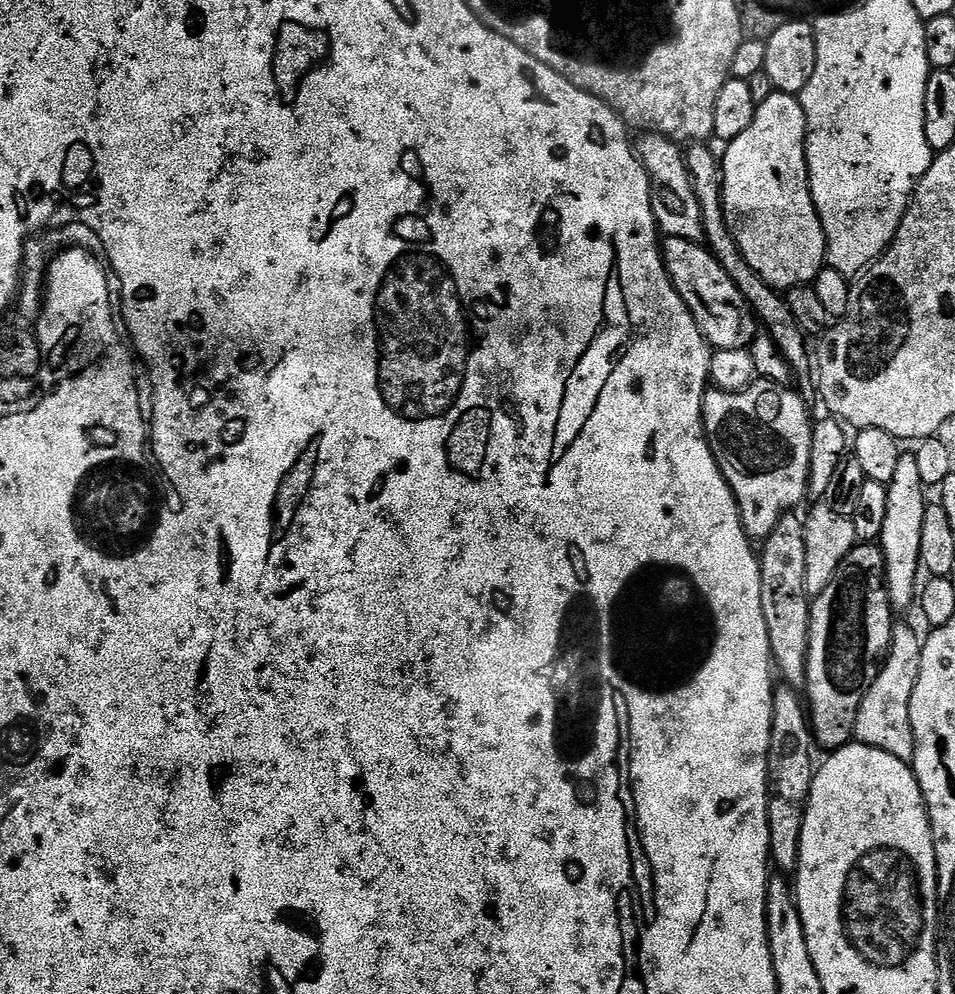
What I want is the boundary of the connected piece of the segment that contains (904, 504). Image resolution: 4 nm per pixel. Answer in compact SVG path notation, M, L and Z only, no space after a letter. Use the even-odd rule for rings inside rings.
M901 454L898 458L898 471L894 478L888 483L888 497L886 498L886 523L882 526L882 534L879 538L879 545L884 552L884 579L888 582L888 597L893 609L913 607L918 596L918 580L916 575L921 575L920 551L922 550L922 518L926 518L928 504L924 500L926 486L922 482L922 477L918 475L918 462L915 455Z

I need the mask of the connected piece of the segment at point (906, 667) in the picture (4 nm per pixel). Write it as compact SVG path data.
M897 623L892 638L892 649L883 661L876 681L868 688L866 698L858 710L855 739L861 744L894 754L894 758L910 762L916 756L916 739L910 726L910 698L918 682L920 669L921 637L908 624Z

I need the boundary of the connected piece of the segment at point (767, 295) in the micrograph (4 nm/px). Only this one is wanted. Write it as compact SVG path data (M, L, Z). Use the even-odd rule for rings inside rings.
M692 142L687 145L686 151L683 153L685 166L688 168L689 178L692 180L693 192L697 195L698 206L701 207L701 222L704 227L703 243L708 251L714 254L714 258L718 258L722 270L726 270L726 274L730 274L730 278L734 278L734 286L738 286L738 290L743 294L744 301L748 304L753 317L761 325L764 323L768 327L765 328L767 335L771 336L772 341L776 343L778 350L784 355L789 368L792 369L798 380L800 376L800 385L798 385L800 395L805 398L815 397L818 388L814 383L814 360L813 357L812 360L808 357L809 337L800 328L794 314L790 312L785 297L772 285L766 283L758 274L758 270L754 270L754 266L750 266L750 262L746 262L734 234L730 234L730 226L726 222L724 213L722 164L717 153L715 156L707 148L708 146L704 142Z

